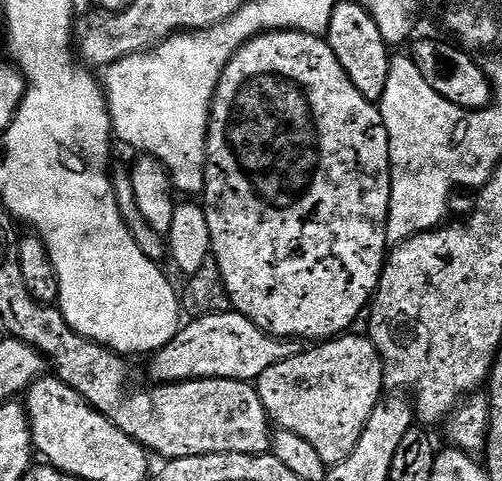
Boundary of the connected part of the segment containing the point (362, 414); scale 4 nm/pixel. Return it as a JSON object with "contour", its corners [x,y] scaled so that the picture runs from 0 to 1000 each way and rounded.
{"contour":[[[689,692],[669,705],[633,711],[618,719],[624,721],[618,730],[616,723],[602,726],[588,742],[540,759],[532,775],[508,790],[512,815],[538,873],[562,896],[596,900],[596,909],[618,921],[651,967],[681,963],[699,950],[699,933],[715,925],[715,909],[747,842],[761,830],[767,805],[759,744],[747,717],[725,694],[703,694]]]}

